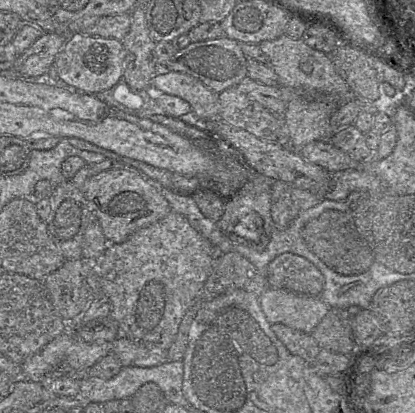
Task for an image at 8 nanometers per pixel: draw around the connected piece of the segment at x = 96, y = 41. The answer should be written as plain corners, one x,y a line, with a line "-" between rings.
70,34
55,57
54,67
59,78
82,93
96,94
107,90
122,80
125,49
122,41
114,38

